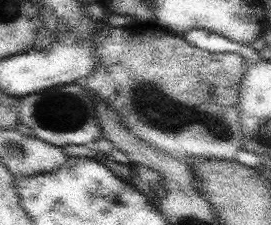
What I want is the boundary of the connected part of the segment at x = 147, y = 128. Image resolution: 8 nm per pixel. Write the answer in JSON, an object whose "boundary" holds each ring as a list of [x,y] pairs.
{"boundary":[[[135,24],[130,27],[113,27],[108,25],[106,29],[97,32],[95,37],[95,50],[97,50],[97,69],[87,77],[84,81],[85,87],[89,93],[99,95],[99,99],[105,99],[117,114],[121,116],[123,123],[141,139],[144,139],[152,146],[166,151],[174,155],[179,161],[188,162],[189,158],[213,158],[213,159],[226,159],[225,161],[235,160],[237,151],[241,151],[241,147],[249,138],[244,131],[241,119],[241,110],[239,110],[239,99],[241,99],[241,86],[243,77],[247,77],[247,61],[237,53],[216,53],[199,49],[193,44],[187,42],[184,37],[175,35],[163,27],[151,27],[151,25]]]}

